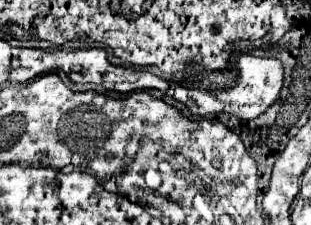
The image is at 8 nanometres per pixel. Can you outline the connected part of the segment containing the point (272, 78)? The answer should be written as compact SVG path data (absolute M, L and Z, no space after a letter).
M242 55L238 59L238 67L240 67L240 79L234 87L222 89L222 91L204 91L204 89L184 89L184 87L176 85L178 87L178 91L176 91L178 101L182 101L188 109L191 109L195 103L202 103L204 115L208 115L208 113L230 113L230 115L236 115L238 119L244 119L244 121L260 117L262 113L266 113L266 109L270 105L276 103L276 99L280 95L280 89L284 83L282 61L272 59L272 57L260 59L260 57L252 57L252 55Z

